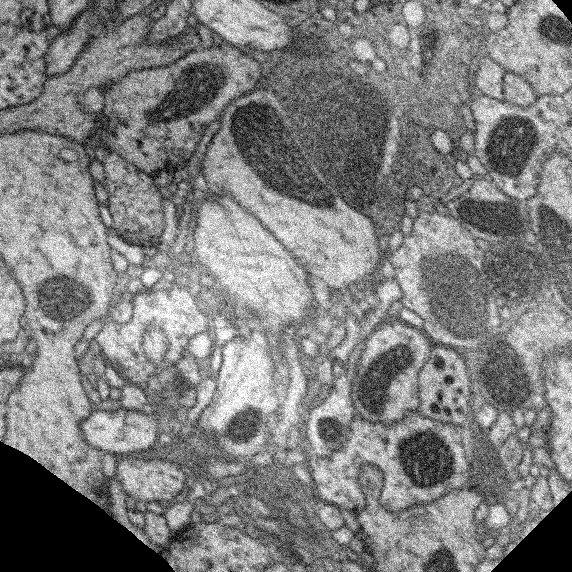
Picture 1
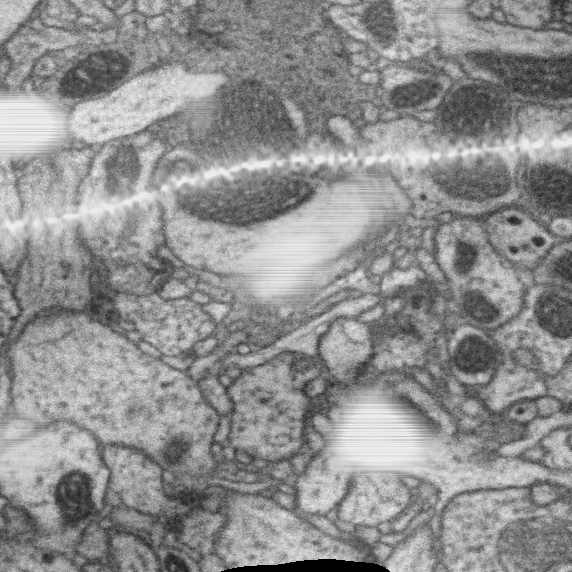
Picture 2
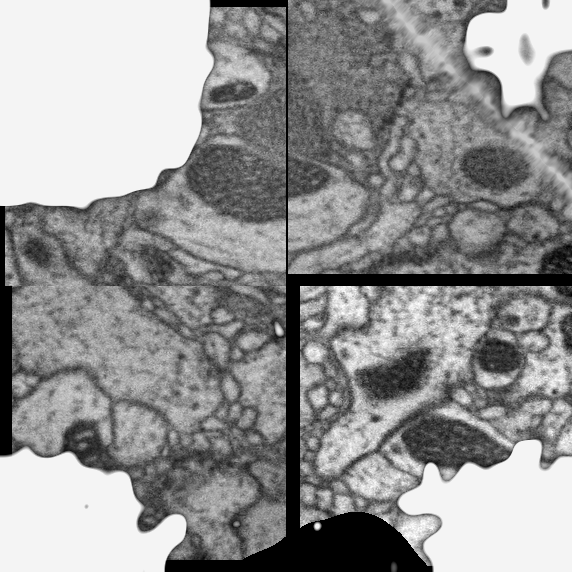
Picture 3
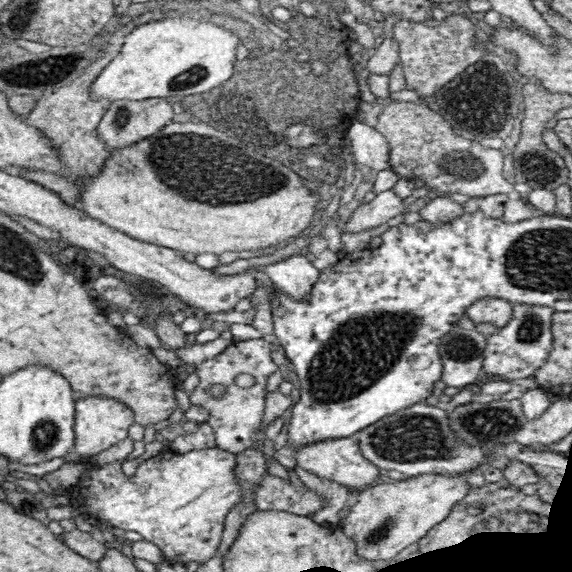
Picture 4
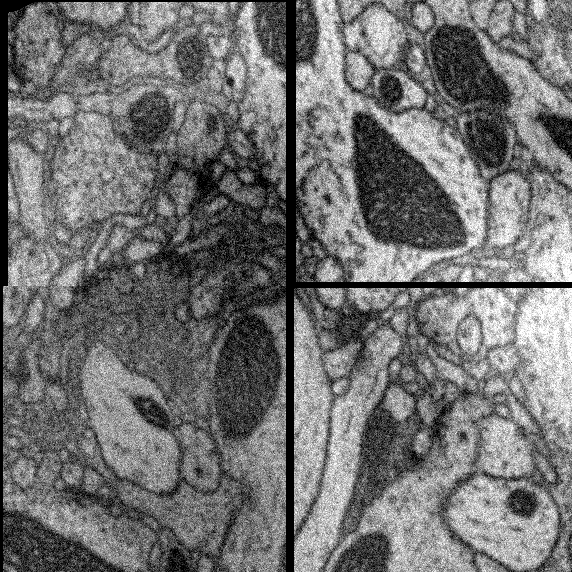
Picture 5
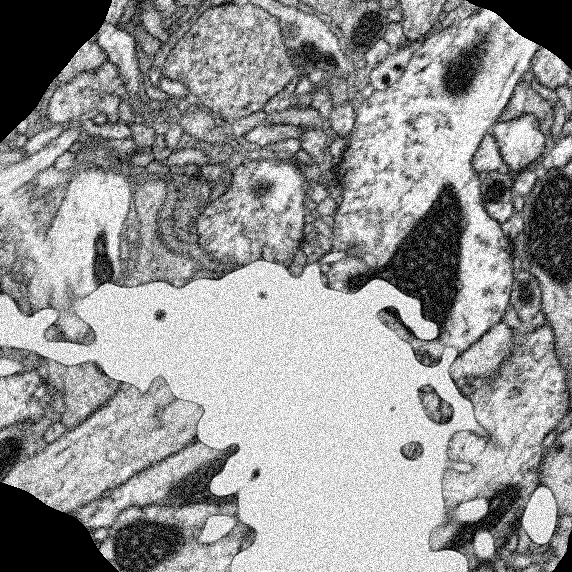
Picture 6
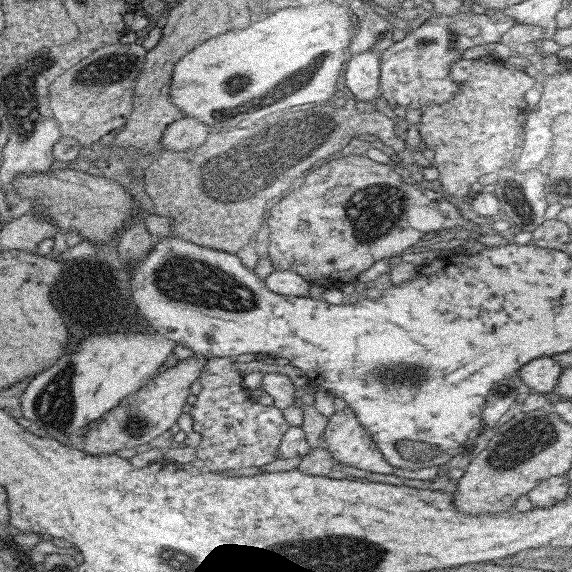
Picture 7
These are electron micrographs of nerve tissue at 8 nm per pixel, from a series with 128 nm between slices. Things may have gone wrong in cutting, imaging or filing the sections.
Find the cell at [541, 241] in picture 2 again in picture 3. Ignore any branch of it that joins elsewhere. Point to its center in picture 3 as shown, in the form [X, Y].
[534, 224]

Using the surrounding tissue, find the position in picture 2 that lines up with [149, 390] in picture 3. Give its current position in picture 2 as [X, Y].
[140, 419]

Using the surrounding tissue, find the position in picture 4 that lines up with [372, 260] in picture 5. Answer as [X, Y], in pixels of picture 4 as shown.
[307, 306]

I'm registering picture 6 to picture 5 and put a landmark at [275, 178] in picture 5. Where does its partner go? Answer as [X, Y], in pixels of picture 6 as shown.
[350, 183]

